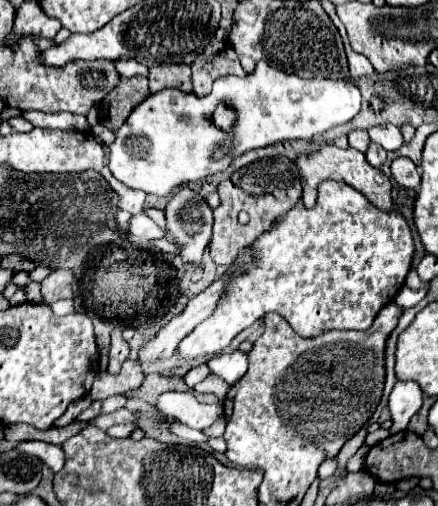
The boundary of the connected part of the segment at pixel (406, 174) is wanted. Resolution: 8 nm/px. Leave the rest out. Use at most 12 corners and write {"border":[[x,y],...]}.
{"border":[[395,158],[391,174],[399,186],[417,190],[421,176],[409,158]]}

